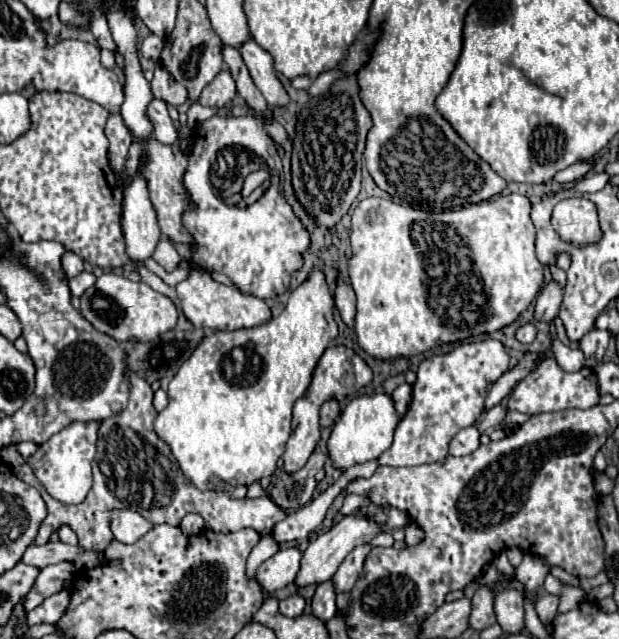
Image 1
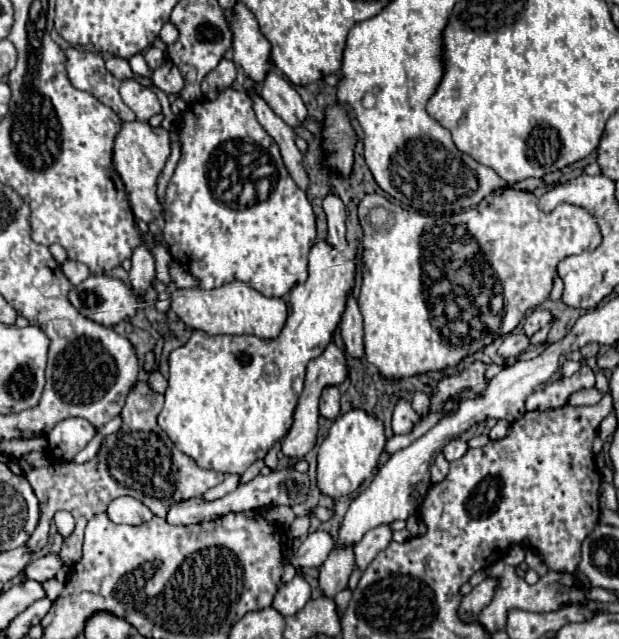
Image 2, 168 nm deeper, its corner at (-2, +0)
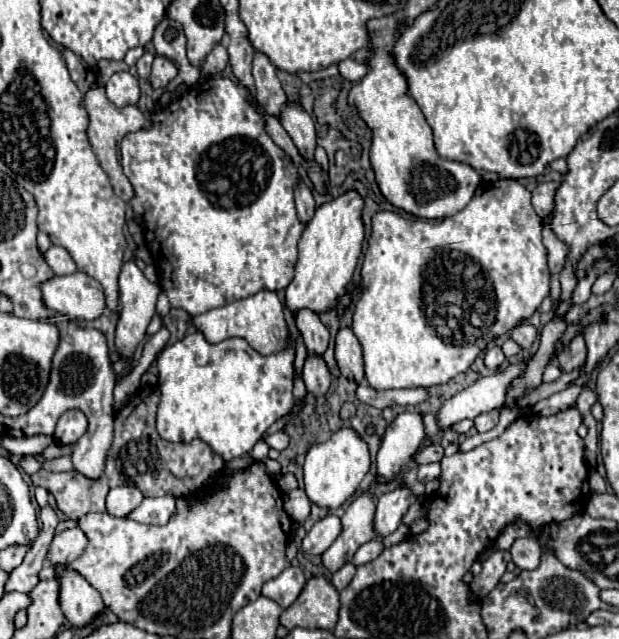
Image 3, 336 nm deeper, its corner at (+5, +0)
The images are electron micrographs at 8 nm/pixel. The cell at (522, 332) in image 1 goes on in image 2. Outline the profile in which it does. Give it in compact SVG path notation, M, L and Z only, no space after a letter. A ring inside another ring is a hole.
M520 332L520 334L508 334L504 338L504 342L502 342L502 346L498 348L498 354L502 358L514 358L520 352L528 350L528 346L530 346L530 338L524 332Z

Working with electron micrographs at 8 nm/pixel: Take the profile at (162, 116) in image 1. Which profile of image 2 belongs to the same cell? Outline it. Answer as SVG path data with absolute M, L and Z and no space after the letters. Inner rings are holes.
M124 80L120 86L120 96L124 104L138 116L138 120L140 116L142 120L148 120L162 112L158 96L150 88L140 86L136 80Z

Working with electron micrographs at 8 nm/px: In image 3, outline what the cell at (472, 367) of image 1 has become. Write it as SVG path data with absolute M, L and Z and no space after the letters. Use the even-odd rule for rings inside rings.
M435 462L435 464L423 464L423 466L417 468L417 480L423 482L423 484L427 484L427 482L439 478L439 474L441 474L439 462Z

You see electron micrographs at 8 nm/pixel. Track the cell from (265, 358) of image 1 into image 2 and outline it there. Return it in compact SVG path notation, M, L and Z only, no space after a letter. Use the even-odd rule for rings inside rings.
M314 240L308 278L290 290L292 312L276 338L212 336L194 330L184 346L172 350L166 402L158 426L198 468L242 474L288 434L292 412L304 388L306 364L332 342L346 296L354 286L354 252L354 246L348 244L346 254L336 256L338 252L326 240Z

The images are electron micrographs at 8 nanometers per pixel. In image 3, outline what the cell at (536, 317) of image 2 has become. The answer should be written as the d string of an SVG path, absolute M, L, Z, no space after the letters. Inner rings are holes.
M523 322L511 330L511 338L521 346L521 350L529 350L537 338L537 328L529 322Z

